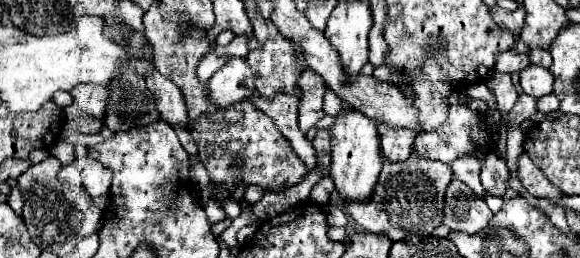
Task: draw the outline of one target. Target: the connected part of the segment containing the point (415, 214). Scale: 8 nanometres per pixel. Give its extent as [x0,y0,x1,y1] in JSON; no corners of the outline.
[346,154,452,242]

